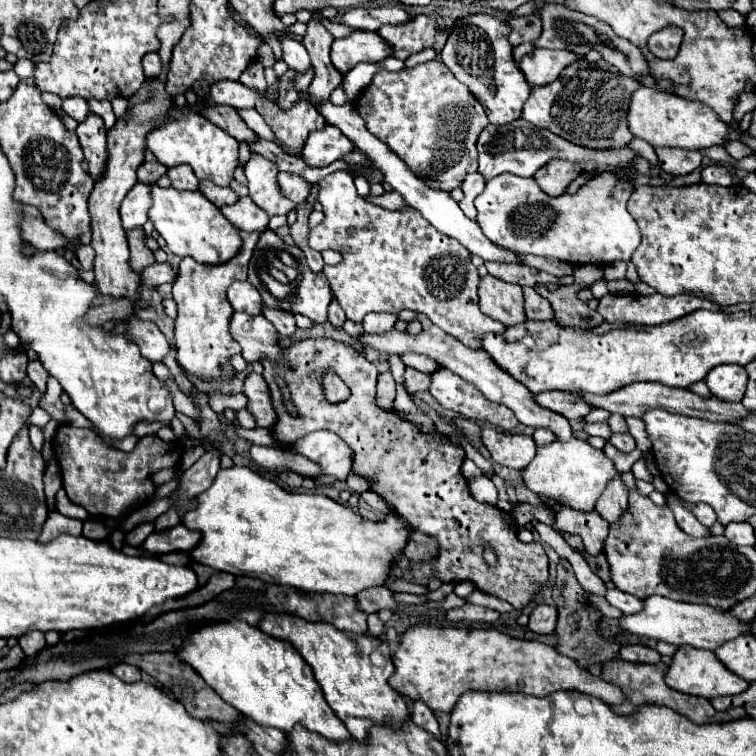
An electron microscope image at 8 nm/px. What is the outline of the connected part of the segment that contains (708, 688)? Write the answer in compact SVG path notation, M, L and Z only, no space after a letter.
M680 646L672 656L672 664L664 676L666 684L678 692L692 694L692 696L726 696L726 694L740 694L748 688L748 682L736 674L732 674L710 650L696 650L692 646Z

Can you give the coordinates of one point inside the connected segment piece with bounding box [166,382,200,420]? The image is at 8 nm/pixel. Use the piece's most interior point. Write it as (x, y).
(182, 403)

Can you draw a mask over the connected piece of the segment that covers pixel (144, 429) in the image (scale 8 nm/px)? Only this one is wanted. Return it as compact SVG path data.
M141 421L136 425L133 433L138 437L157 434L162 426L170 427L170 423Z

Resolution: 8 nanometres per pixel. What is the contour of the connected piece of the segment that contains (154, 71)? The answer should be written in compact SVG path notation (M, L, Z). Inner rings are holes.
M156 52L146 54L146 56L142 58L142 66L144 66L144 74L146 74L148 78L158 76L158 74L160 74L160 70L162 70L162 62L160 62L160 58L158 58L158 54L156 54Z

